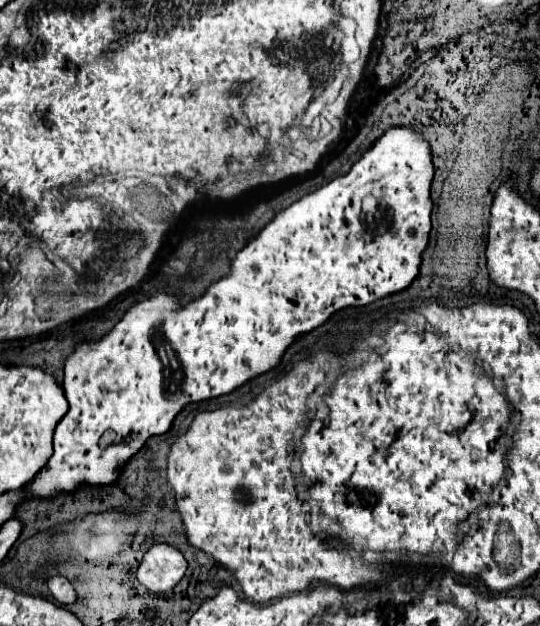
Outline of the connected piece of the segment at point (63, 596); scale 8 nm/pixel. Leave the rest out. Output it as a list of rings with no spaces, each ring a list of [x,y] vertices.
[[[55,575],[55,577],[51,577],[51,579],[47,581],[47,587],[49,587],[49,591],[51,591],[51,595],[55,597],[57,603],[69,605],[69,603],[75,601],[75,589],[73,589],[73,585],[69,583],[69,579],[65,579],[65,577],[61,577],[61,575]]]

